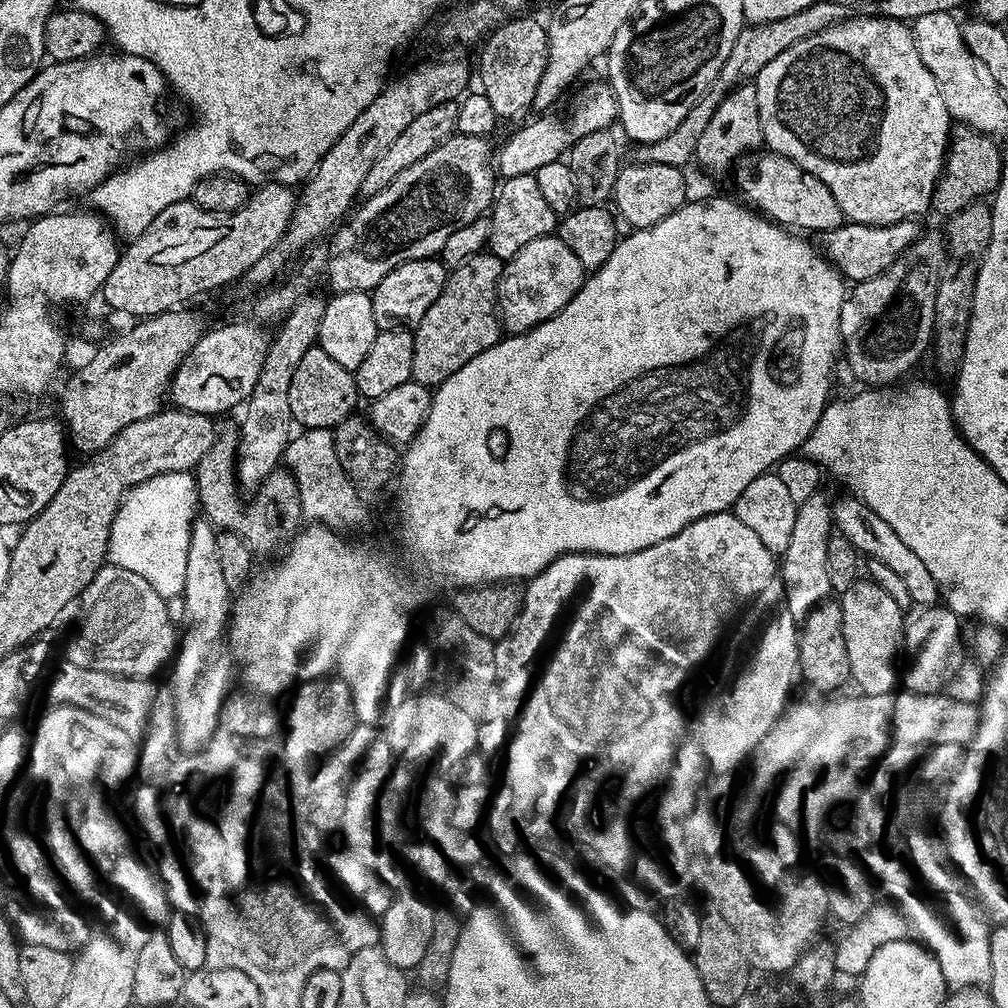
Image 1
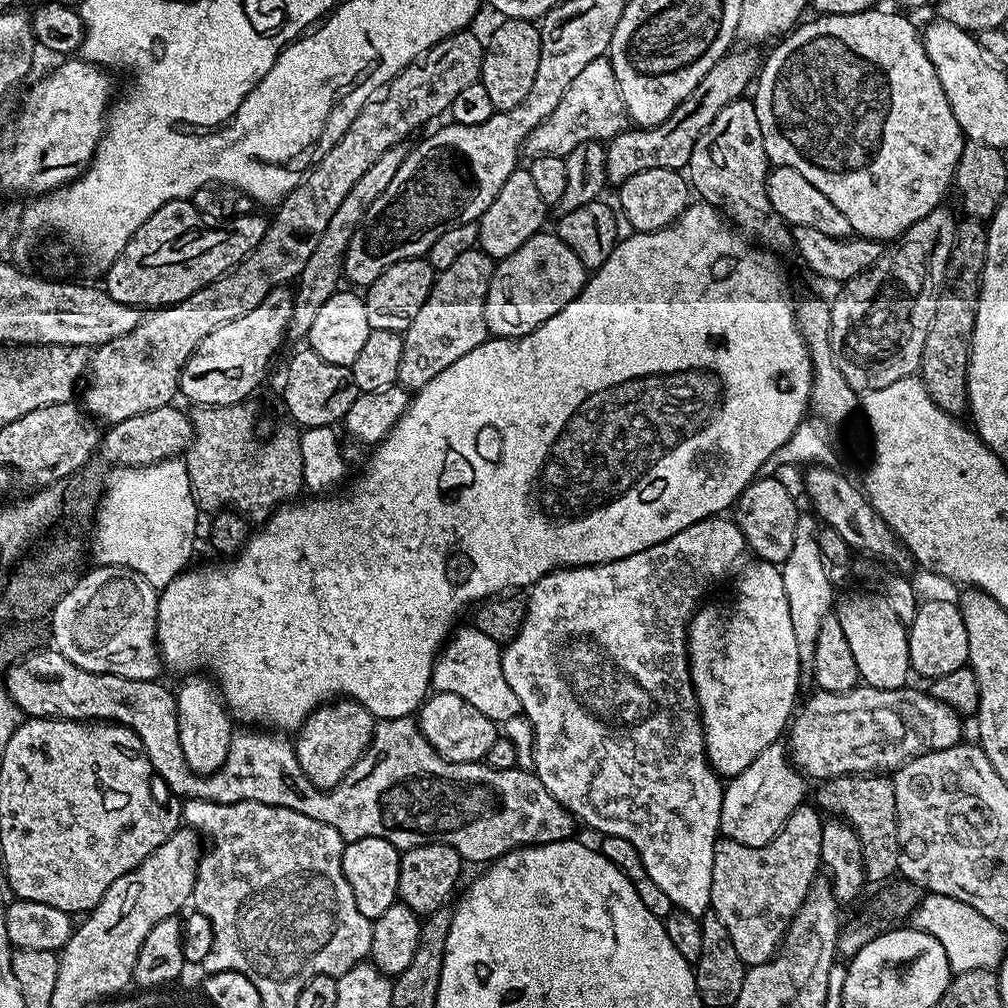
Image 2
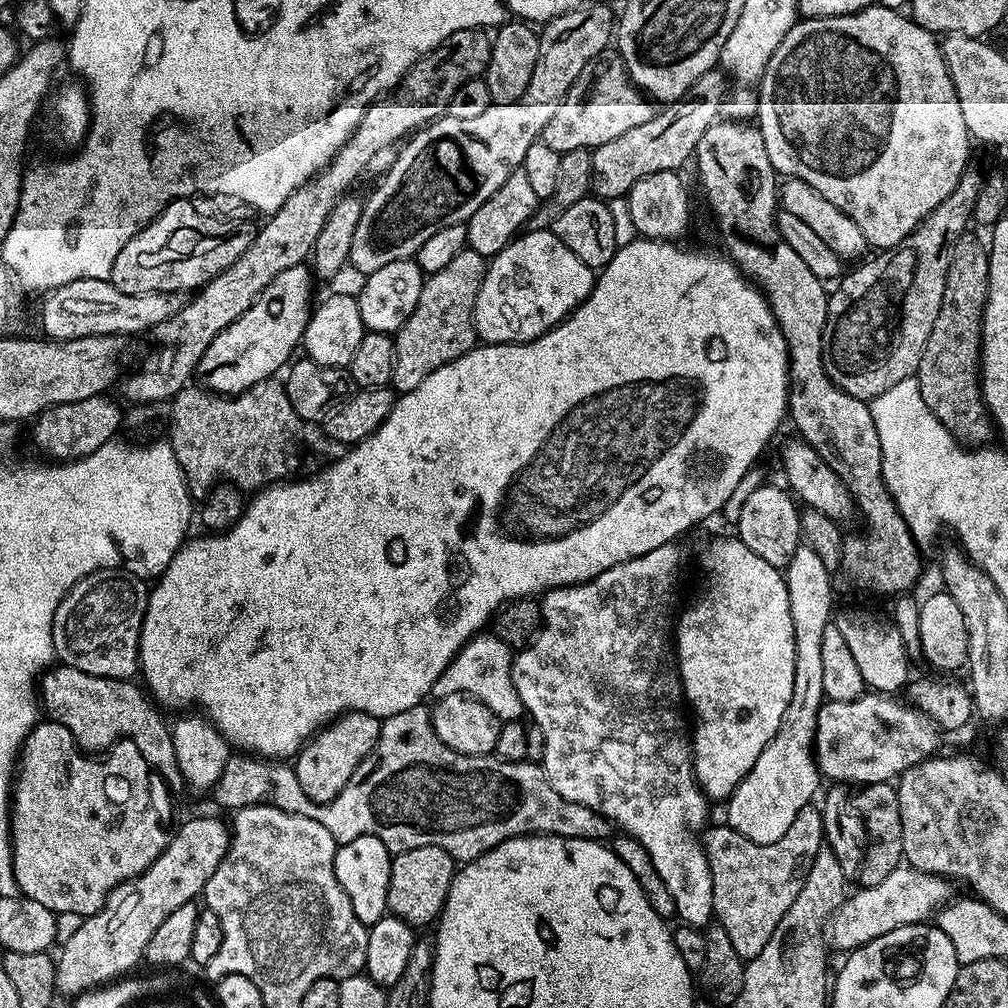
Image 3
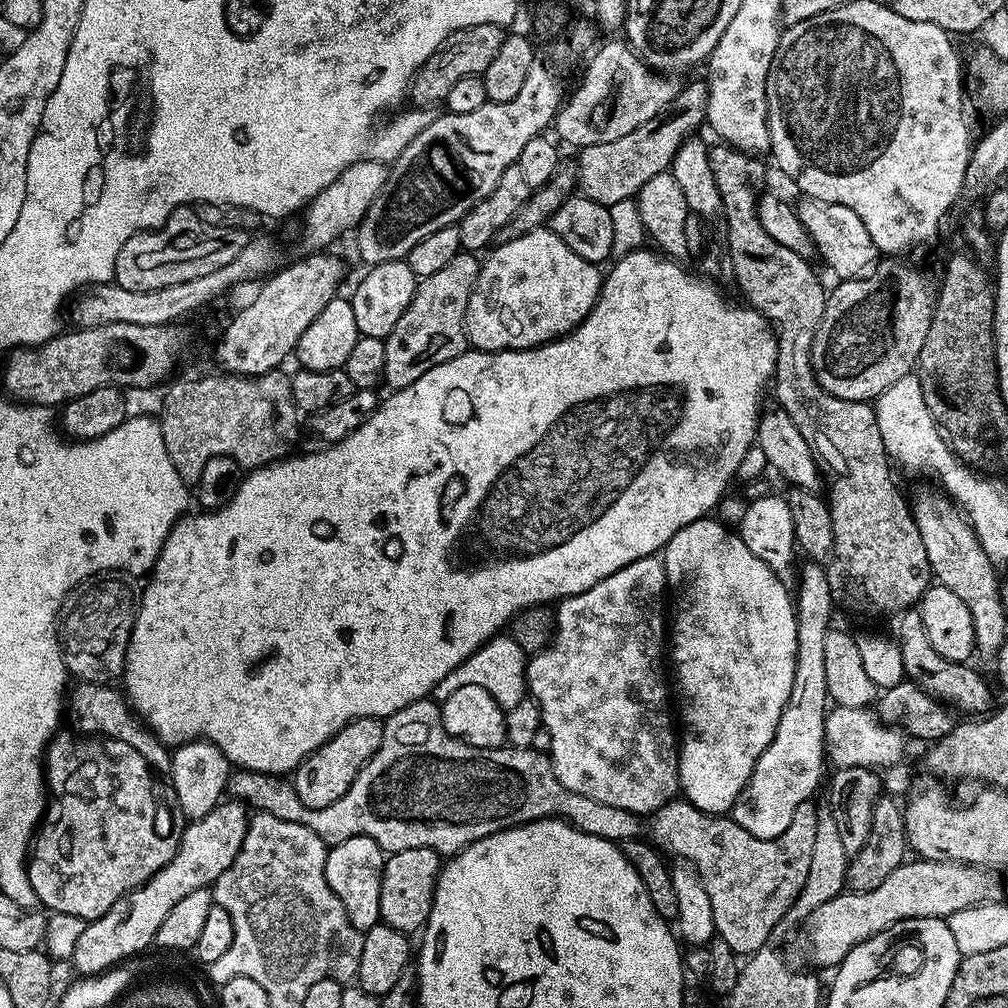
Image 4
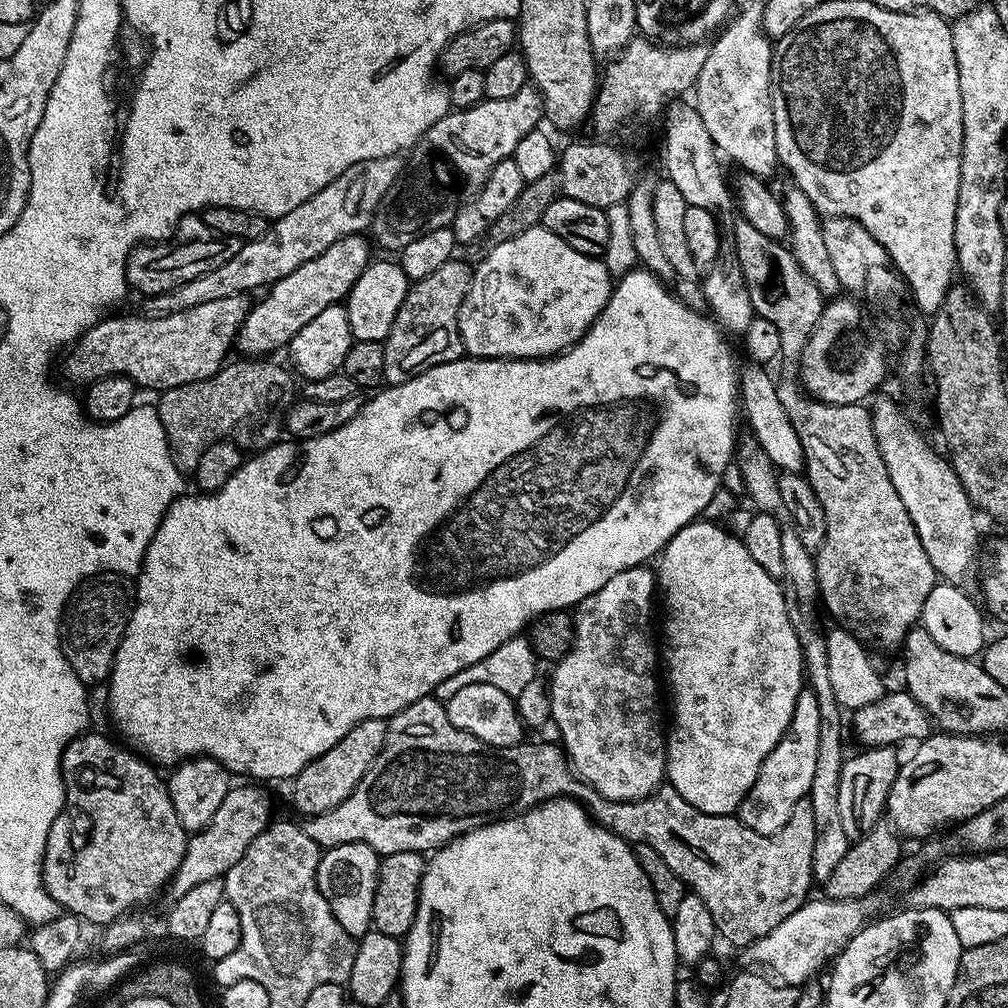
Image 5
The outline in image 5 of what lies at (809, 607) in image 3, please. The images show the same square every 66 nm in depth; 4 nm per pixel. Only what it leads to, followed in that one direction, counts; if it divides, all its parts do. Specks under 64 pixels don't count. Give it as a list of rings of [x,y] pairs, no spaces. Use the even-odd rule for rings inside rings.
[[[811,690],[798,694],[798,702],[794,702],[794,718],[786,730],[786,734],[770,750],[766,762],[758,770],[758,778],[754,786],[742,798],[738,809],[738,818],[750,830],[763,836],[778,834],[786,822],[790,822],[790,814],[794,814],[794,806],[805,799],[814,782],[814,766],[818,762],[818,729],[822,726],[822,717],[818,714],[818,698]]]

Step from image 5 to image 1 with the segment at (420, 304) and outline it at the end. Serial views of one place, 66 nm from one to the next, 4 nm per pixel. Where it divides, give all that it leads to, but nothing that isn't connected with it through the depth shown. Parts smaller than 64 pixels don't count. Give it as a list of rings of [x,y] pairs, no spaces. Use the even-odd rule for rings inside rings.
[[[485,250],[466,258],[457,268],[451,269],[448,280],[442,286],[442,294],[434,298],[434,306],[422,314],[422,318],[414,326],[414,366],[412,379],[419,384],[439,386],[454,370],[462,370],[470,358],[482,354],[482,350],[490,350],[502,339],[502,325],[498,315],[496,302],[496,285],[500,282],[500,275],[505,261],[499,260],[491,252]]]

